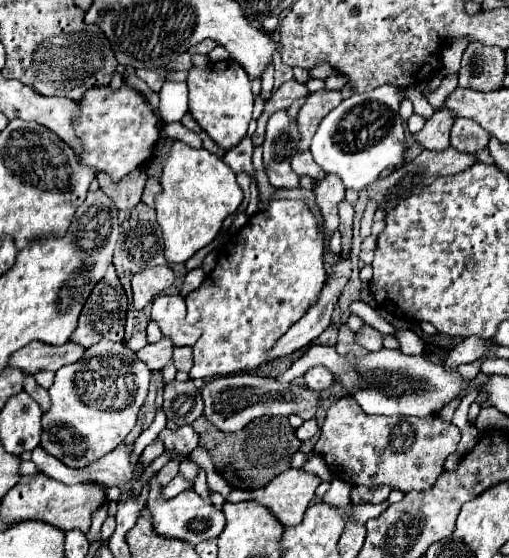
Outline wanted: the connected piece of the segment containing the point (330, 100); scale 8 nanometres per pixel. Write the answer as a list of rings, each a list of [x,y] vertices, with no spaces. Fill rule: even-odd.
[[[321,89],[321,91],[317,91],[317,93],[309,93],[309,95],[307,95],[305,105],[303,105],[303,107],[299,109],[299,113],[297,113],[297,127],[299,127],[299,135],[301,135],[299,151],[309,149],[309,143],[311,143],[313,131],[317,129],[317,123],[319,123],[331,109],[335,109],[341,101],[343,101],[343,99],[341,99],[341,93],[339,93],[339,91]]]

